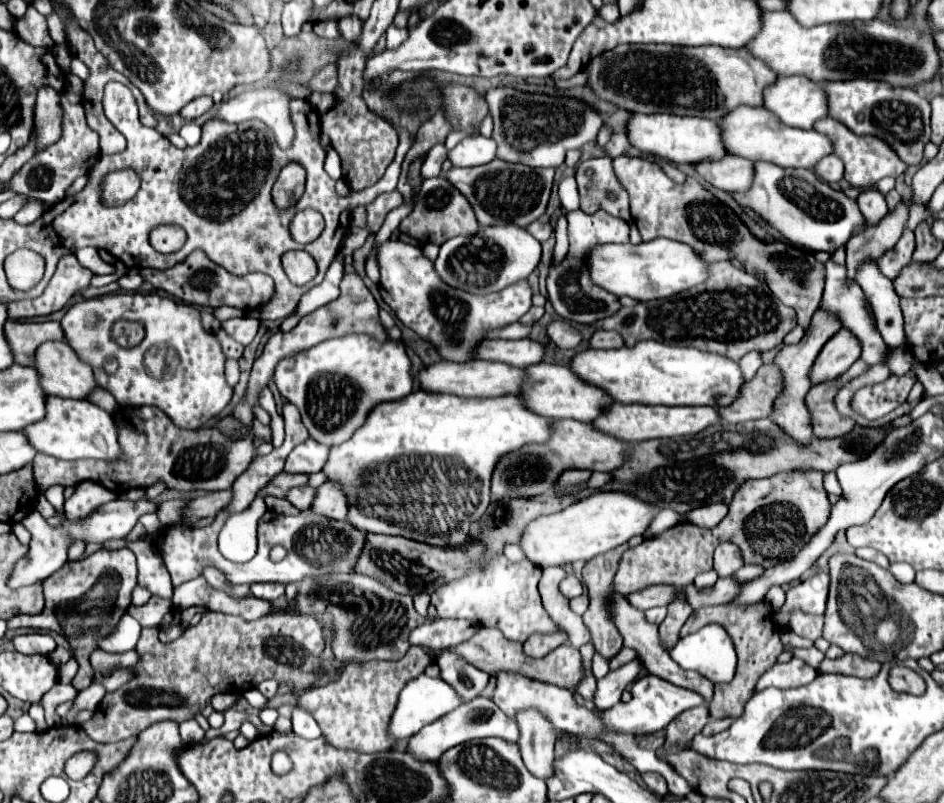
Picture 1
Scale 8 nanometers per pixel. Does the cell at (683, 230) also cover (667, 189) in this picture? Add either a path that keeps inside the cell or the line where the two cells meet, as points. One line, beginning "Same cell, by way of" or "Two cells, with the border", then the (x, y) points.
Same cell, by way of (671, 210)

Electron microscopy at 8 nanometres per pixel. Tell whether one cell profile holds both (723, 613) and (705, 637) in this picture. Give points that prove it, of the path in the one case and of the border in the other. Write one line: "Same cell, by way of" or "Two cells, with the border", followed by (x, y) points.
Two cells, with the border (681, 637), (697, 632), (706, 624), (716, 623), (722, 625), (723, 629), (726, 629), (726, 632), (734, 641), (737, 662)

